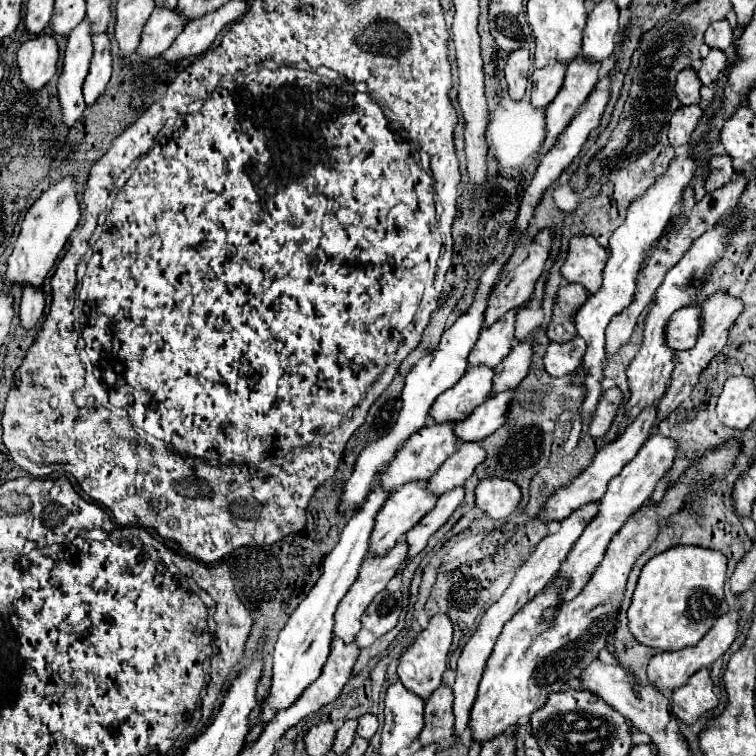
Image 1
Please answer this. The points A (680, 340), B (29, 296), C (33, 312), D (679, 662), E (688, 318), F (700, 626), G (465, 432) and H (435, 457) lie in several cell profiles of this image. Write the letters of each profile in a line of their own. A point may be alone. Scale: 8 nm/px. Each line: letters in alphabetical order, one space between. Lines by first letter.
A E
B C
D
F
G
H

